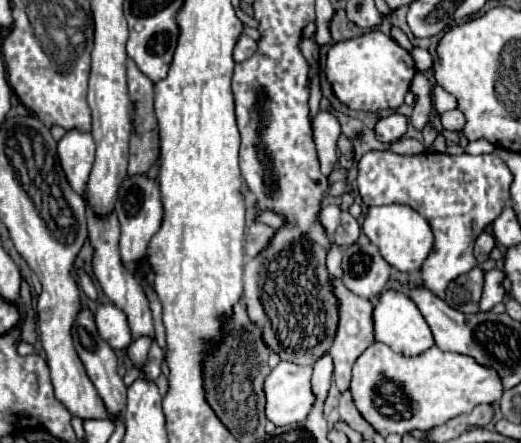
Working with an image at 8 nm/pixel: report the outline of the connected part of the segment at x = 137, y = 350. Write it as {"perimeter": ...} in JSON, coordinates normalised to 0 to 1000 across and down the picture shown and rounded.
{"perimeter":[[[271,761],[271,765],[255,770],[255,774],[248,779],[248,788],[244,788],[248,810],[251,810],[259,824],[271,824],[271,819],[278,815],[278,806],[282,806],[286,779],[290,779],[290,765],[282,765],[282,761]]]}

